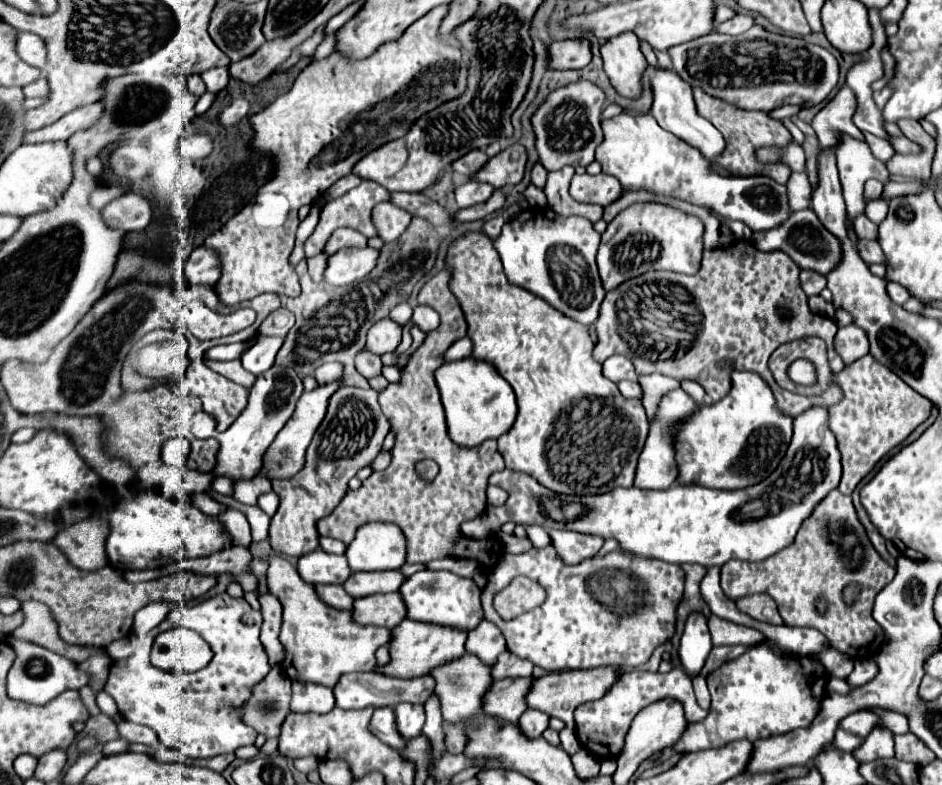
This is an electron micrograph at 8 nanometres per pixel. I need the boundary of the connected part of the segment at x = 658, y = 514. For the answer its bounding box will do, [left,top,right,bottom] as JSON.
[461,407,841,567]

